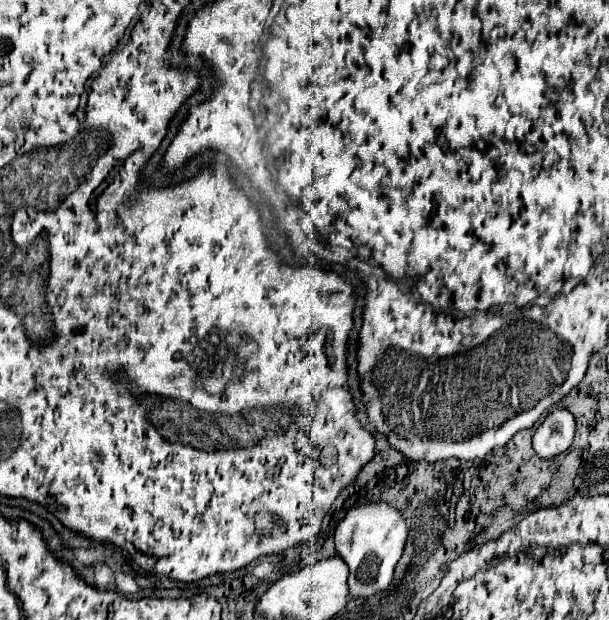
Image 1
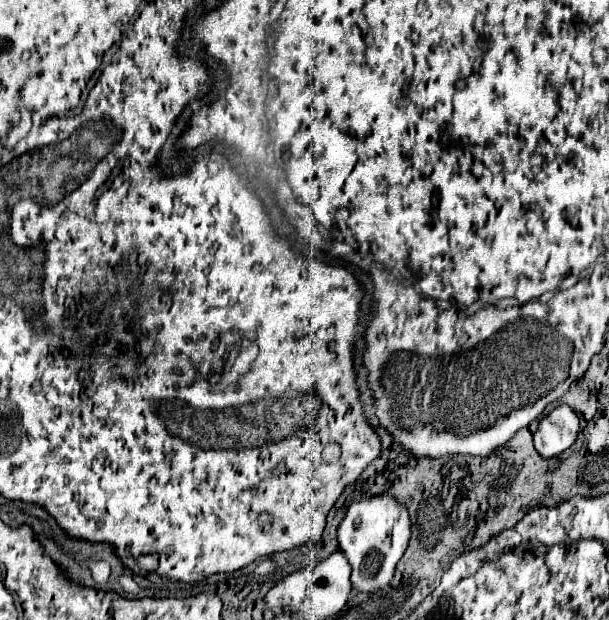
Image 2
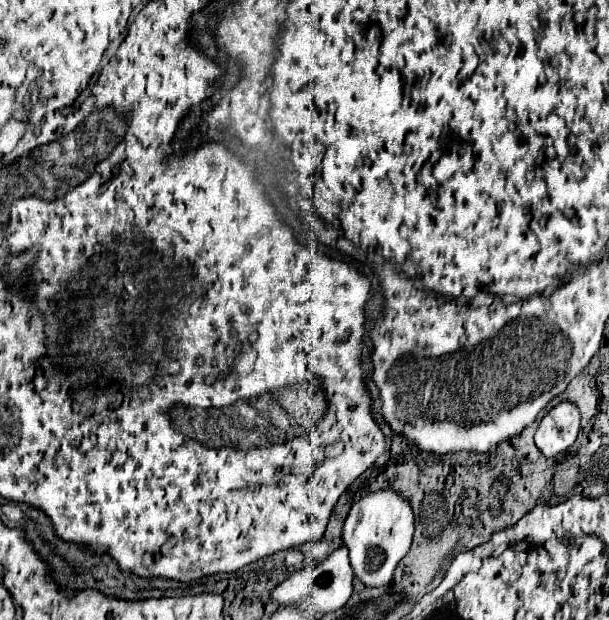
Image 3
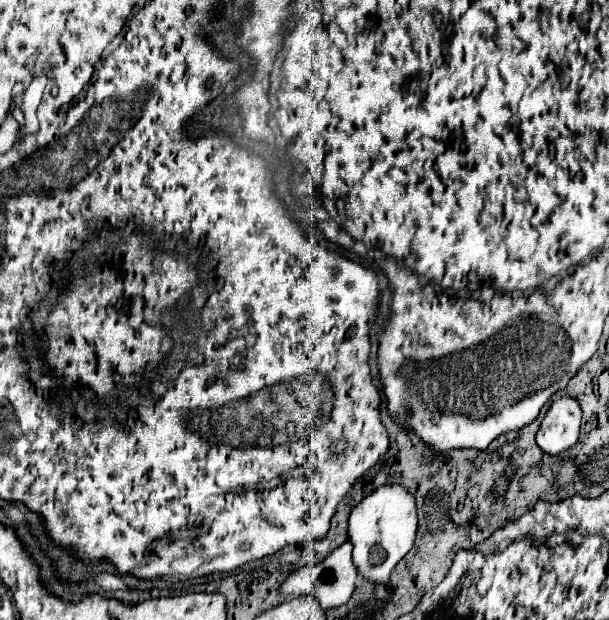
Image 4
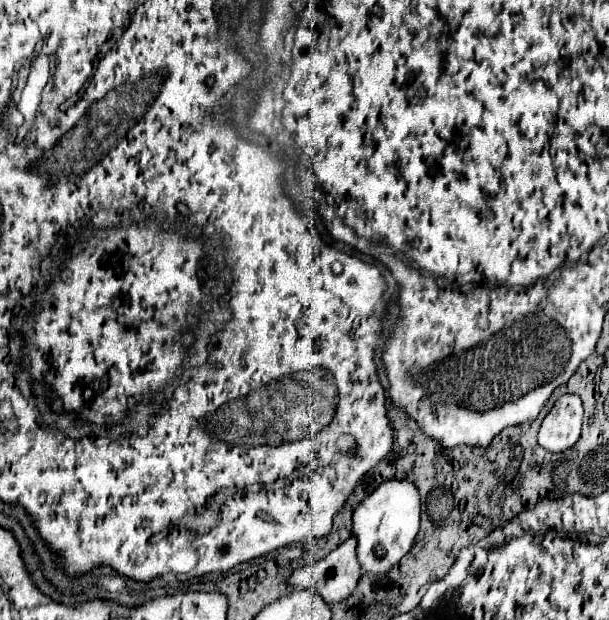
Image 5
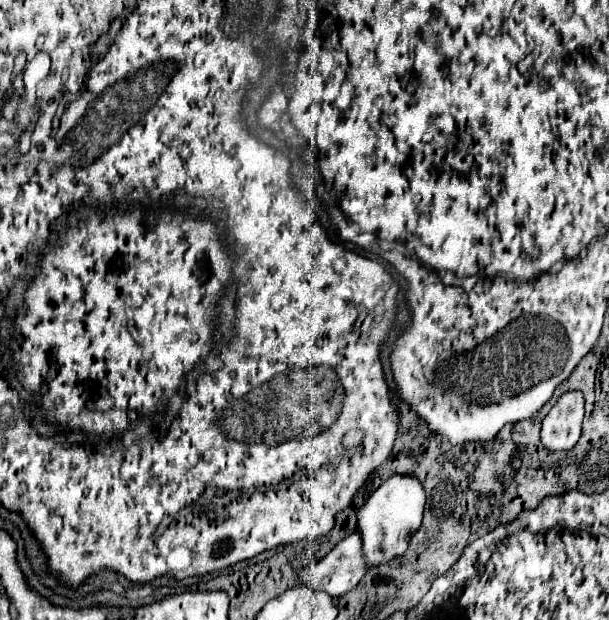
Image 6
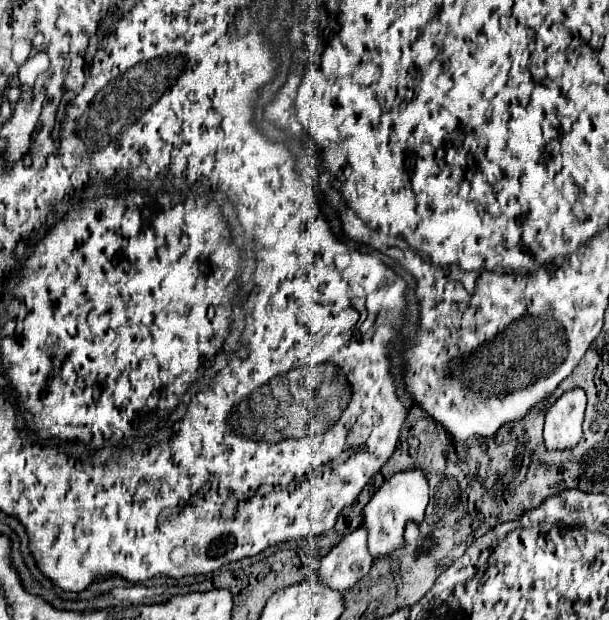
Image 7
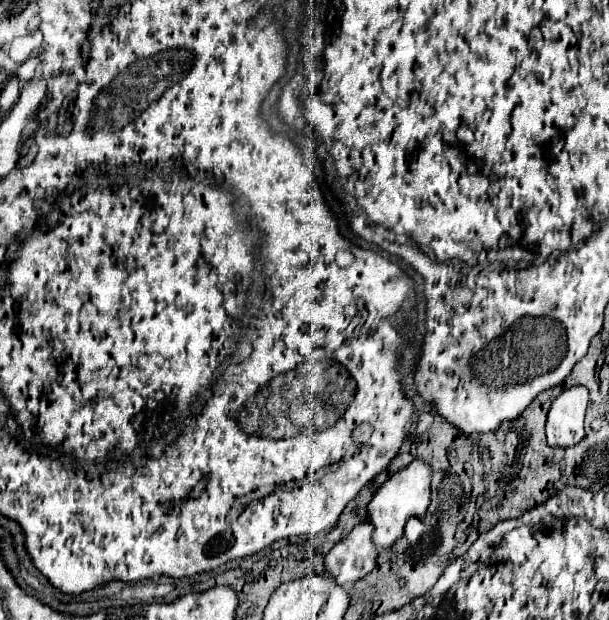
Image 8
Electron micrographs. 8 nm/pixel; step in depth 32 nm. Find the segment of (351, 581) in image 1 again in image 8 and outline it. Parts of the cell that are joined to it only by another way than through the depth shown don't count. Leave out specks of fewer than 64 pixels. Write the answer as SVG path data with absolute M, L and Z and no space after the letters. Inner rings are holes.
M414 460L410 466L398 470L394 476L390 476L380 490L374 494L374 498L368 504L368 522L374 526L372 532L372 544L378 552L384 552L386 548L392 548L404 534L404 526L410 518L424 518L426 508L430 504L430 474L432 470L428 464Z

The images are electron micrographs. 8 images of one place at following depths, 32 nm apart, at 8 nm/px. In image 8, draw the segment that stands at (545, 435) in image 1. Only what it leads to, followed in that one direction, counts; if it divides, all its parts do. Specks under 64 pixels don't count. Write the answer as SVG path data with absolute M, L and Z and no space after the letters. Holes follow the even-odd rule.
M574 386L564 390L550 406L546 420L546 440L552 448L570 448L584 438L584 412L588 390Z

